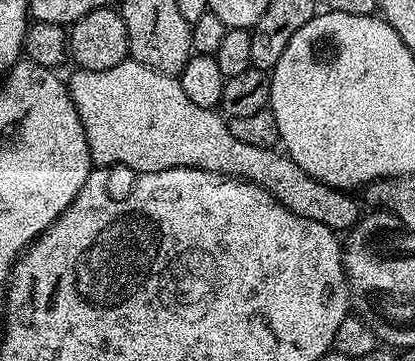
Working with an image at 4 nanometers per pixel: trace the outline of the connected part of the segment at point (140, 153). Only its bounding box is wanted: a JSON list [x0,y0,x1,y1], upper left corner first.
[67,59,362,231]

